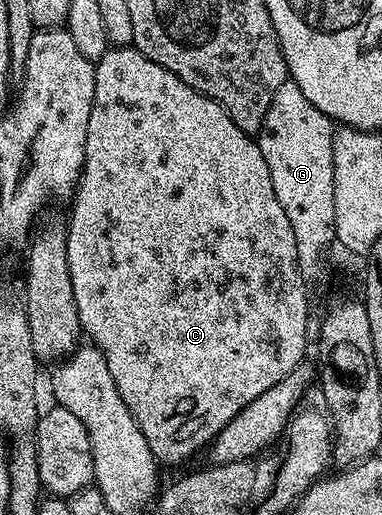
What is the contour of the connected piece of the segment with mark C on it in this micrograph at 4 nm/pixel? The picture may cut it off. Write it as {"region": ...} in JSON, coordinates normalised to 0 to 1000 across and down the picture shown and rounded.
{"region":[[[291,89],[280,103],[249,124],[249,165],[243,167],[243,214],[233,221],[233,252],[223,276],[223,307],[217,309],[217,334],[207,342],[207,355],[196,367],[191,386],[183,390],[186,419],[175,427],[175,499],[181,501],[181,532],[191,540],[191,579],[202,586],[202,610],[207,612],[207,635],[215,650],[228,652],[236,666],[275,695],[285,711],[285,726],[296,726],[296,742],[306,742],[306,757],[317,757],[317,773],[327,773],[327,788],[338,788],[338,804],[369,827],[369,843],[390,858],[390,874],[401,874],[408,895],[437,901],[469,901],[476,893],[497,889],[508,878],[529,880],[550,864],[552,854],[602,819],[673,773],[673,765],[694,765],[704,750],[725,750],[736,734],[746,734],[775,715],[796,705],[804,683],[804,619],[814,614],[814,598],[804,592],[806,546],[796,544],[783,511],[777,509],[777,462],[767,462],[767,439],[757,439],[757,423],[746,423],[746,408],[736,408],[736,392],[725,392],[725,377],[715,377],[715,346],[704,346],[704,322],[694,322],[694,299],[683,299],[678,274],[660,258],[631,252],[610,229],[558,190],[505,175],[463,144],[432,136],[432,128],[411,128],[380,105],[369,105],[351,89]]]}

